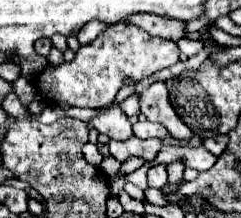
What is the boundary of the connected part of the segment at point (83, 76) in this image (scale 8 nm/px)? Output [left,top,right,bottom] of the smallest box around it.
[36,25,180,109]

